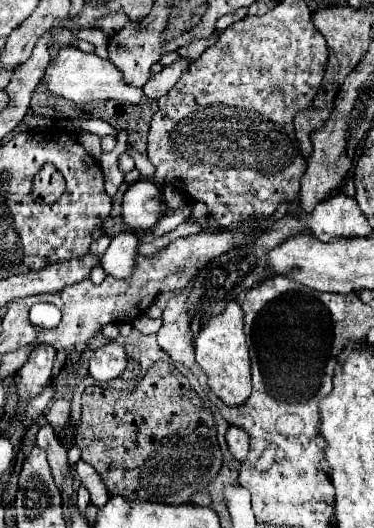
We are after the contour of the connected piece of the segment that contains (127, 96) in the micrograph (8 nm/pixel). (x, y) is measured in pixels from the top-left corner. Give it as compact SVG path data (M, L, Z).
M77 47L63 49L63 53L59 53L59 57L55 59L55 65L47 67L43 81L47 83L51 93L55 93L59 97L65 97L65 99L71 99L75 103L115 99L115 101L125 101L125 103L131 103L131 105L139 105L139 103L147 101L143 89L125 83L123 73L111 61L101 59L97 55L85 55Z

